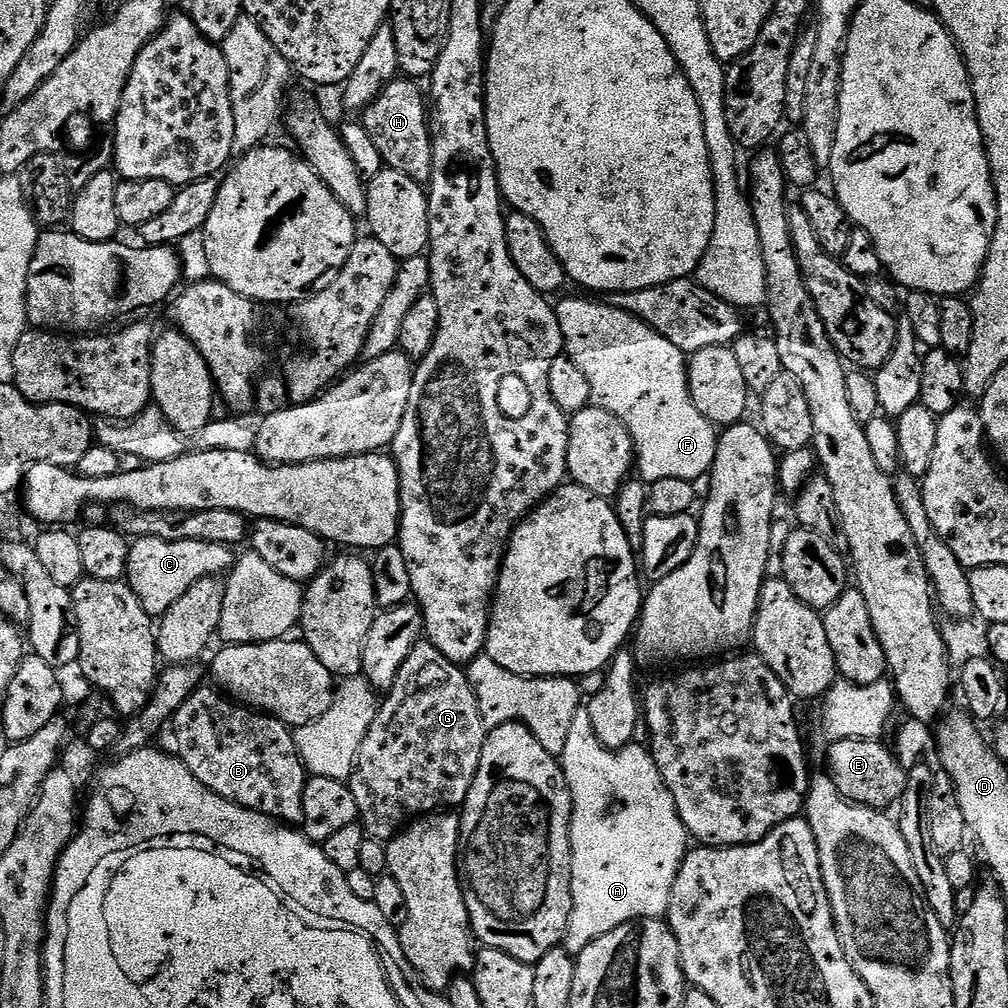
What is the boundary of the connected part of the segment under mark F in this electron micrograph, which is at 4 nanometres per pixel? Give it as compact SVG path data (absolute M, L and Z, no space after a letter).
M564 300L561 304L557 303L555 309L564 339L564 352L586 374L592 390L592 404L614 414L614 418L618 418L630 434L639 479L651 486L654 482L662 482L662 478L682 478L696 482L699 476L707 477L716 457L718 428L704 417L698 406L694 406L688 385L686 353L678 350L670 338L662 338L658 330L629 312L612 307L611 303Z

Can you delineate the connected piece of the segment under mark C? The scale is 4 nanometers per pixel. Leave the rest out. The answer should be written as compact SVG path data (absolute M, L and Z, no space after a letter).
M142 536L131 541L132 550L128 559L126 582L138 594L142 606L148 615L159 618L194 586L194 582L204 580L208 576L219 577L233 567L233 549L227 544L214 542L170 542L162 538Z

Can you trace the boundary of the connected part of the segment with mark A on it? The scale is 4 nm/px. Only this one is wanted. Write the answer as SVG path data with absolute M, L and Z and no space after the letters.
M581 706L578 714L574 716L574 722L571 723L570 735L566 738L566 750L558 757L560 766L564 769L564 777L568 783L568 789L572 795L572 825L570 826L572 917L568 923L568 931L562 944L573 954L586 950L586 946L590 946L592 940L597 940L599 936L604 936L610 930L614 930L623 924L631 924L634 920L654 920L667 917L670 896L674 890L674 880L678 878L678 870L690 851L688 831L684 829L684 823L674 806L674 798L658 770L656 759L653 758L651 751L647 747L639 748L638 745L639 743L633 742L627 748L617 748L615 750L602 746L602 742L598 742L598 734L594 734L594 726L590 726L590 714L587 707Z

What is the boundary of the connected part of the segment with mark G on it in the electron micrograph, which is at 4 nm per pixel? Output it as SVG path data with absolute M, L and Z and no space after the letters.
M421 642L416 644L414 650L410 652L410 658L406 658L406 662L402 664L402 670L398 670L398 678L394 682L391 692L383 697L382 703L379 705L374 722L358 750L356 768L350 777L354 802L358 802L358 810L360 811L358 820L359 823L363 824L365 833L371 839L387 842L393 840L405 826L421 816L427 816L441 810L459 809L470 794L470 786L474 786L474 778L478 774L478 766L482 762L482 750L489 731L490 729L484 724L480 703L476 697L476 692L472 689L469 673L461 665L450 662L450 658L446 658L446 654L442 654L442 650L438 650L432 643Z

